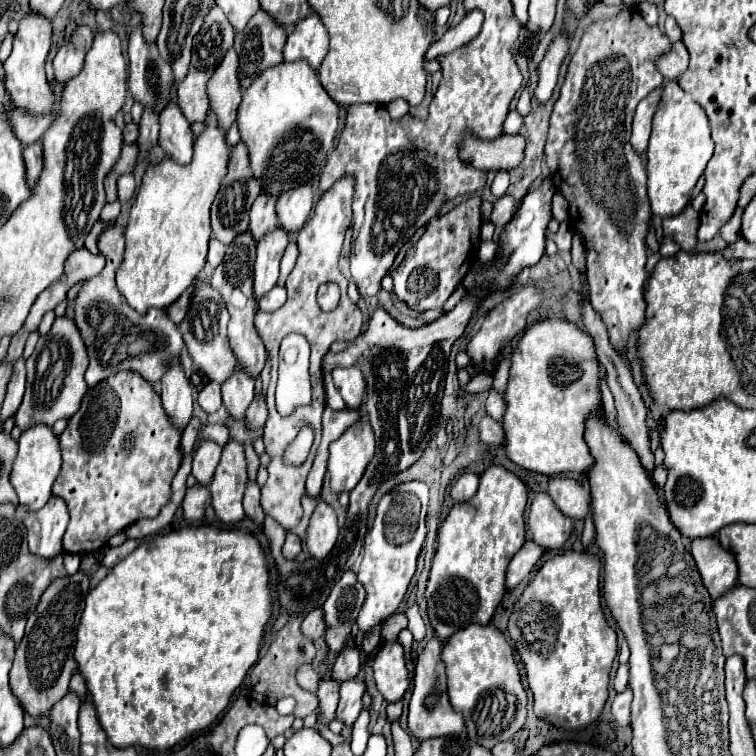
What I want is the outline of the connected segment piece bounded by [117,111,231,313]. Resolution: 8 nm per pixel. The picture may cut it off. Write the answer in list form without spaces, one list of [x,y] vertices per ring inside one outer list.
[[[209,111],[203,133],[197,135],[193,141],[191,163],[181,165],[175,159],[165,157],[159,163],[147,167],[125,227],[125,261],[117,273],[117,287],[125,297],[127,305],[133,307],[135,311],[145,313],[151,307],[159,309],[169,307],[197,279],[197,273],[205,265],[207,243],[211,237],[209,211],[219,191],[221,179],[227,175],[229,157],[231,157],[231,145],[225,139],[225,131],[217,125],[215,113]]]

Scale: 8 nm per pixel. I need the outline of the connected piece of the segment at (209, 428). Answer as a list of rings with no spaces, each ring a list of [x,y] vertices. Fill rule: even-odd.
[[[223,423],[205,425],[203,431],[201,431],[201,439],[211,439],[211,441],[215,441],[215,443],[219,443],[223,447],[229,441],[229,429]]]

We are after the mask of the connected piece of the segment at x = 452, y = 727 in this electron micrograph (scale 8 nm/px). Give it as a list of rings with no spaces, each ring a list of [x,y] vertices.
[[[437,637],[429,639],[419,657],[415,659],[415,679],[413,679],[413,693],[409,701],[409,729],[417,739],[431,739],[431,737],[443,737],[443,735],[455,735],[463,729],[463,715],[457,713],[447,695],[447,675],[445,675],[445,663],[441,659],[441,641]]]

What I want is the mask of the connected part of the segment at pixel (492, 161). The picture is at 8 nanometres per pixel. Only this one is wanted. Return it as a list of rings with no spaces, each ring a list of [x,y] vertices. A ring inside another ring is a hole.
[[[467,135],[461,157],[481,171],[511,171],[523,161],[527,139],[523,135],[501,135],[501,139],[481,141]]]

